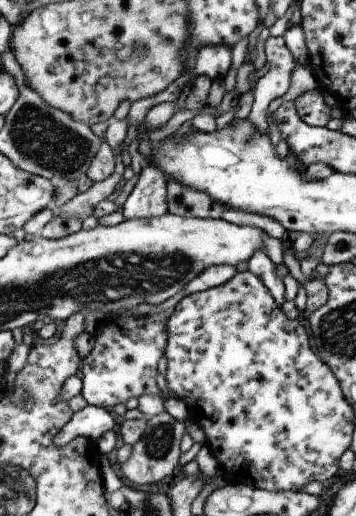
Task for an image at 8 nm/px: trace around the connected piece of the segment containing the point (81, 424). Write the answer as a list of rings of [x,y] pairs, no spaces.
[[[89,404],[83,411],[75,413],[75,419],[71,423],[67,423],[63,427],[63,431],[59,431],[59,435],[55,437],[55,443],[59,447],[65,447],[77,439],[79,435],[81,437],[95,437],[98,440],[105,433],[112,431],[115,425],[117,423],[115,423],[115,417],[111,415],[110,410]]]

